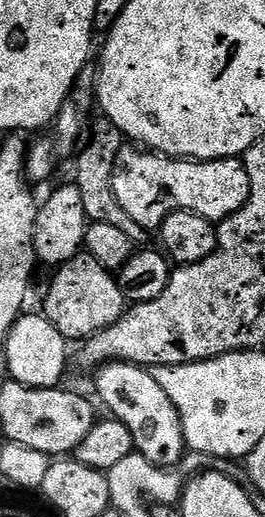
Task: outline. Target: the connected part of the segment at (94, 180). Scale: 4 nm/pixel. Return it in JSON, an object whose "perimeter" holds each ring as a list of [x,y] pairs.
{"perimeter":[[[99,116],[95,123],[90,123],[89,133],[85,141],[78,147],[75,162],[75,178],[73,184],[81,192],[81,204],[85,204],[85,212],[91,222],[100,222],[101,224],[114,224],[120,232],[125,232],[129,240],[133,243],[142,243],[145,228],[117,204],[117,196],[113,196],[113,168],[119,155],[119,150],[125,145],[123,133],[112,124],[109,119]]]}

